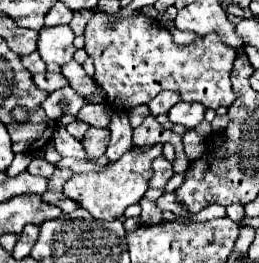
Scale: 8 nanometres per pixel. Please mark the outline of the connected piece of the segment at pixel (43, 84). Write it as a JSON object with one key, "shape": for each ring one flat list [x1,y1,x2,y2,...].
{"shape":[[41,72,41,74,35,74,33,82,35,82,37,88,41,88,45,92,55,92,57,88,67,86,67,80,59,72]]}

